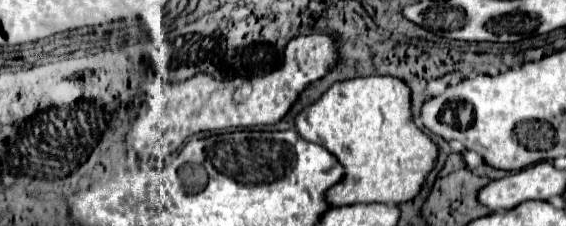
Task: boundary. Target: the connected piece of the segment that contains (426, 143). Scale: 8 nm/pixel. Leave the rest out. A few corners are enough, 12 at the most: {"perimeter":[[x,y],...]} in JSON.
{"perimeter":[[396,77],[334,83],[296,117],[344,179],[336,207],[400,205],[438,145]]}

